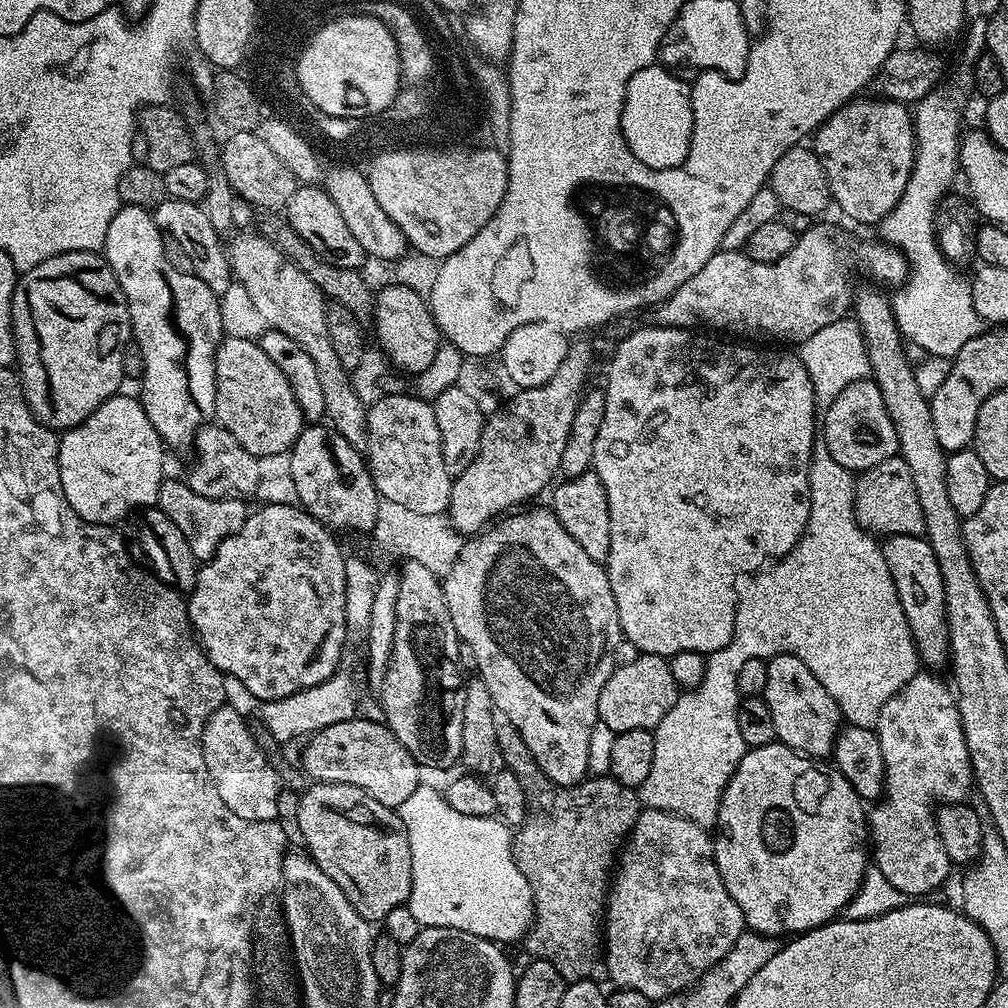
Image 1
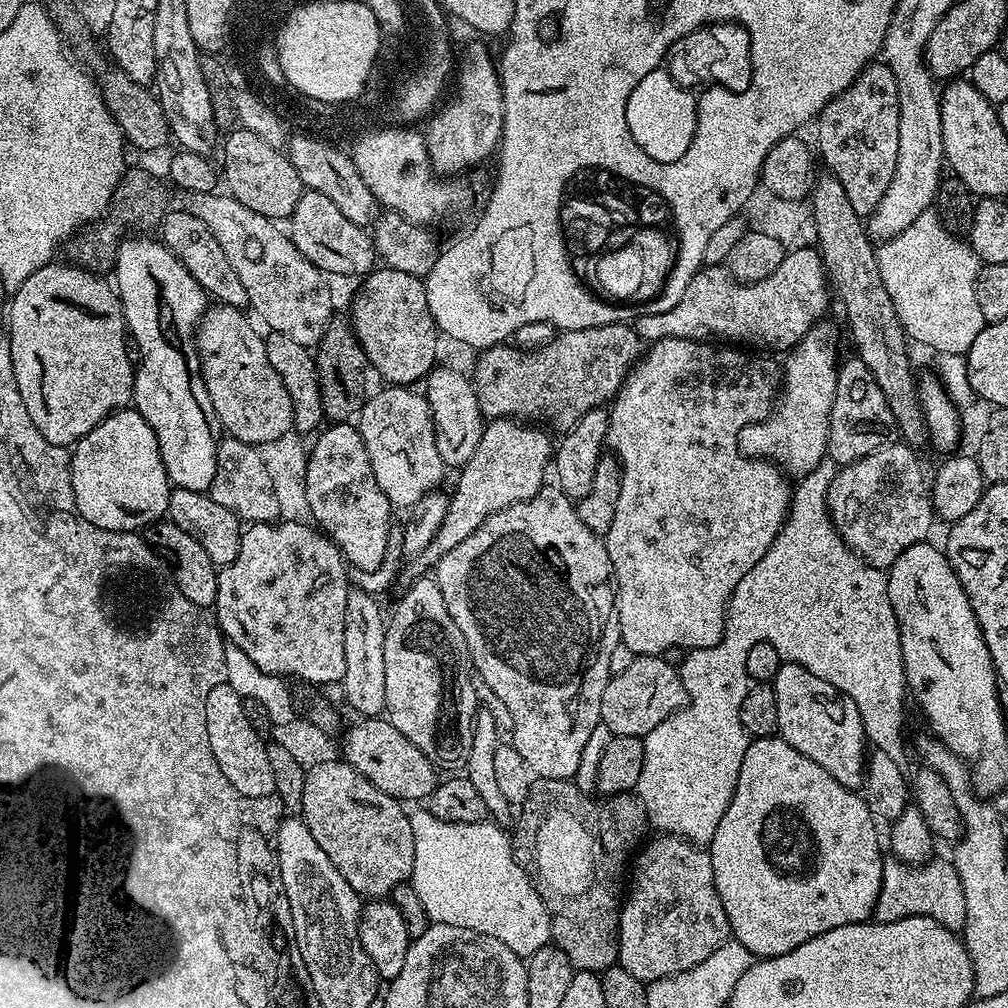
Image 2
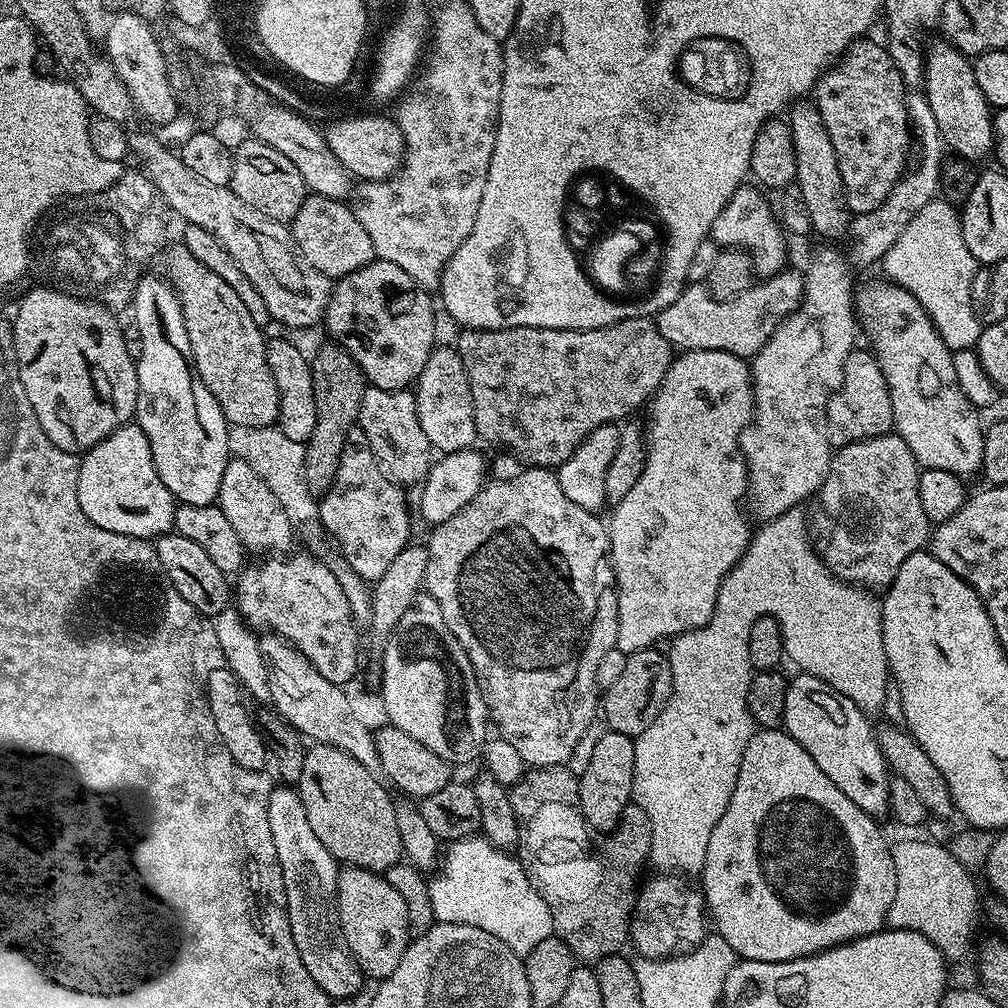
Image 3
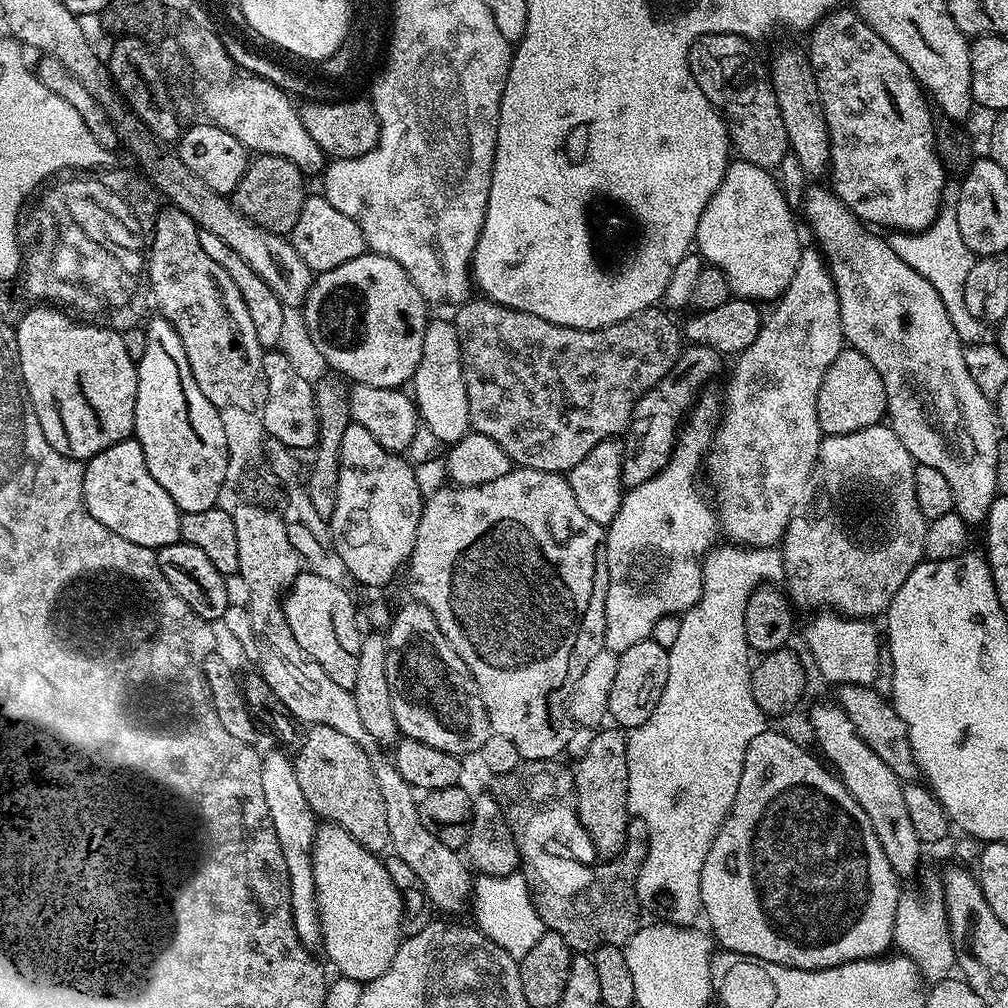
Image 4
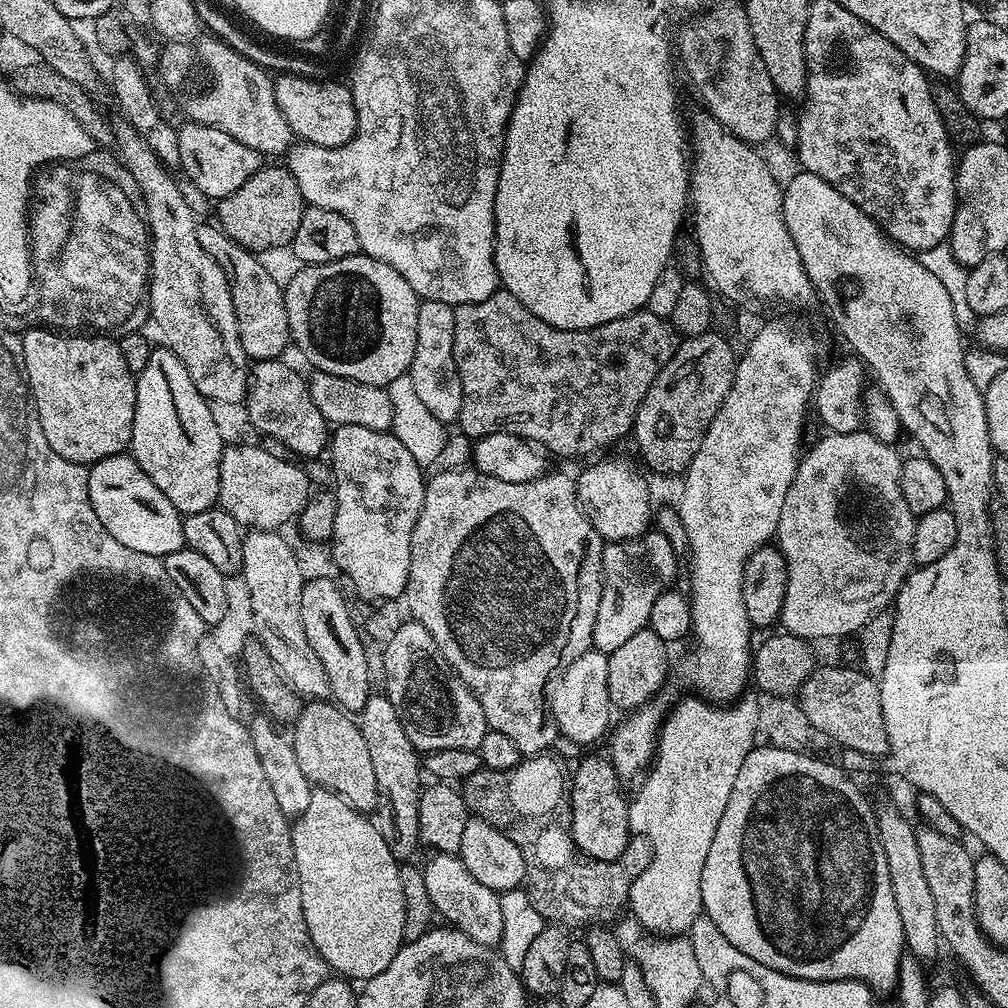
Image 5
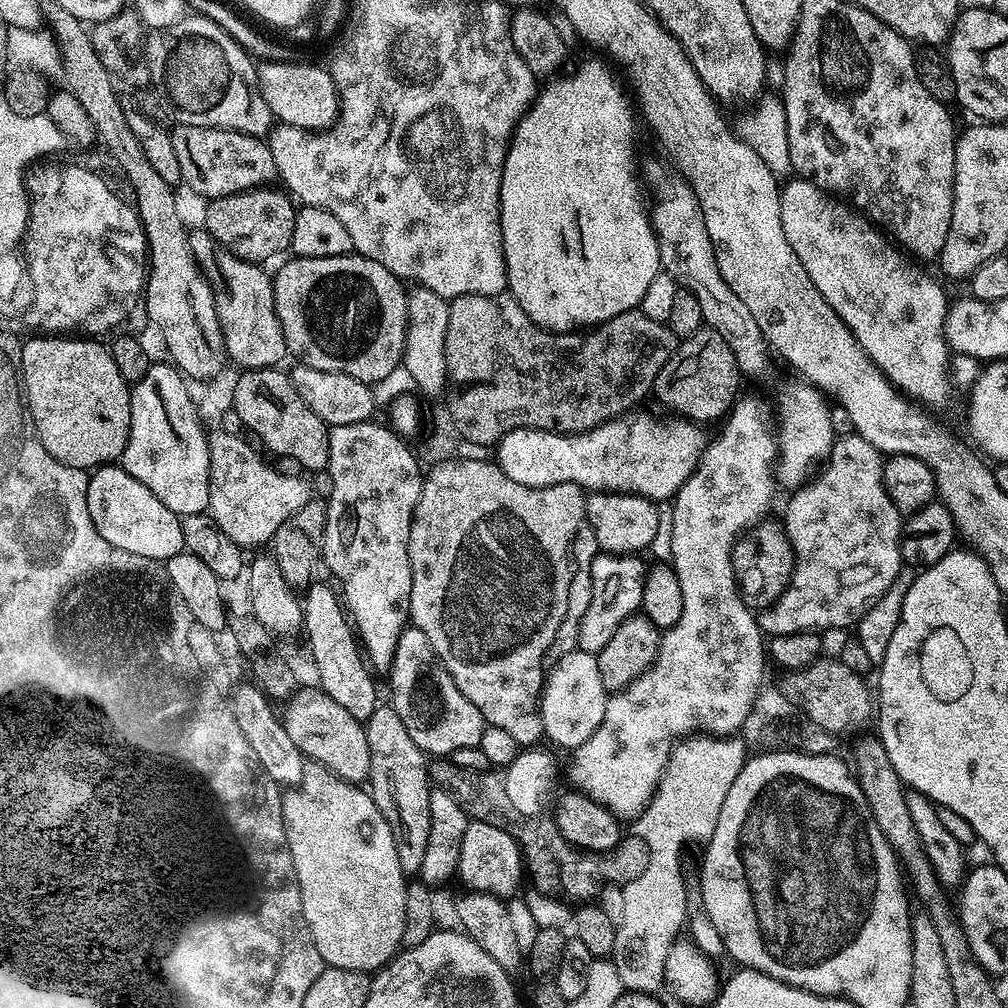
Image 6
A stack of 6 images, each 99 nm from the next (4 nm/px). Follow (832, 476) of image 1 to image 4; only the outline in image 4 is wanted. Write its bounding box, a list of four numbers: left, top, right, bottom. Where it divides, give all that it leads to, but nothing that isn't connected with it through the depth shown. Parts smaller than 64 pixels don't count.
[624,542,882,926]

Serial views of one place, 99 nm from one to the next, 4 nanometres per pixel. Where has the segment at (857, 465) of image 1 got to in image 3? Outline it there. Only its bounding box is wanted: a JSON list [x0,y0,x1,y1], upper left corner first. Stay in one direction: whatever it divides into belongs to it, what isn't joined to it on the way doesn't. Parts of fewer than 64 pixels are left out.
[828,350,894,450]

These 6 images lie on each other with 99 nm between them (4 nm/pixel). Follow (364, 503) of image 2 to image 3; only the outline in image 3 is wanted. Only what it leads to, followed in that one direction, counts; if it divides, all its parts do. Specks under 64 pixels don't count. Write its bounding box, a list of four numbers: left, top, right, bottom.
[319,426,412,582]

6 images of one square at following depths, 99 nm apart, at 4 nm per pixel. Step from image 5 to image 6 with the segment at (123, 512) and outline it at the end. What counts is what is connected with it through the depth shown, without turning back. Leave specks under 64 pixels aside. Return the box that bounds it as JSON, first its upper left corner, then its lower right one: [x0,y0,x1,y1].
[88,466,185,562]

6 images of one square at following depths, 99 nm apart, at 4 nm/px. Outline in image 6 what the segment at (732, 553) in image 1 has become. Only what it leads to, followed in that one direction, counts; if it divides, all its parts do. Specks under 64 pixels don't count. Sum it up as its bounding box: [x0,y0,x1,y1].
[575,554,646,652]

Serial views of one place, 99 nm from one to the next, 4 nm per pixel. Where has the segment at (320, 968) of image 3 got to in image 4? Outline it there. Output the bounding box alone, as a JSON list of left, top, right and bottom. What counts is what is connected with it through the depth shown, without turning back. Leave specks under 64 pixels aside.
[262,751,322,950]

